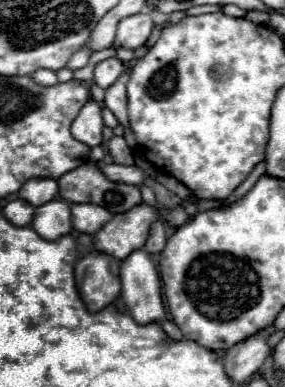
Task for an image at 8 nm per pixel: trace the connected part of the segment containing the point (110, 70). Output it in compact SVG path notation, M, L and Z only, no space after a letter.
M107 58L95 66L95 84L109 88L123 72L123 62L119 58Z

